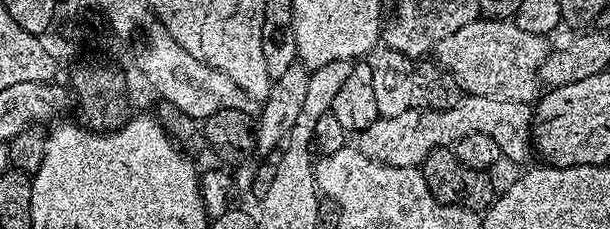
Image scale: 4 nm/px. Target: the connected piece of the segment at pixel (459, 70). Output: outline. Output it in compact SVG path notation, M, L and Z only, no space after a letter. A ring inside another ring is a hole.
M478 18L473 20L467 26L463 26L463 30L457 30L455 34L451 34L451 38L445 38L443 42L437 44L435 49L436 63L440 64L442 68L448 70L462 86L462 89L471 96L486 96L487 98L495 98L496 96L501 100L514 100L515 102L523 102L527 105L532 105L538 99L539 91L537 92L537 80L539 84L539 77L542 75L545 63L551 51L550 41L546 37L539 34L527 34L527 30L519 30L519 26L513 20L487 20Z

